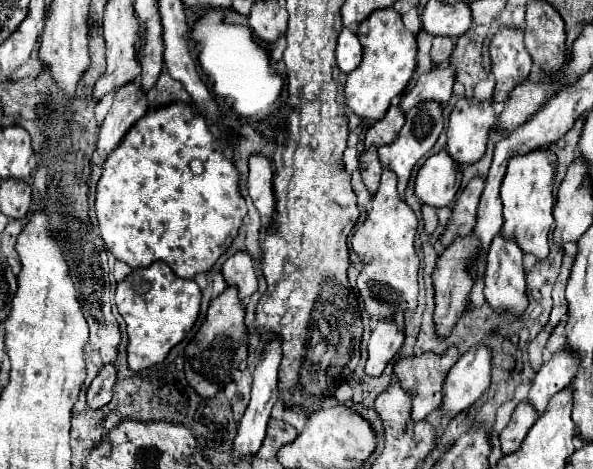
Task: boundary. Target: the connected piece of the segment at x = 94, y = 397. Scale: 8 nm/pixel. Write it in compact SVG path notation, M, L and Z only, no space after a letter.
M112 365L102 367L98 377L90 383L90 387L86 391L86 399L88 399L90 409L102 409L104 405L110 403L114 381L116 381L116 369Z

